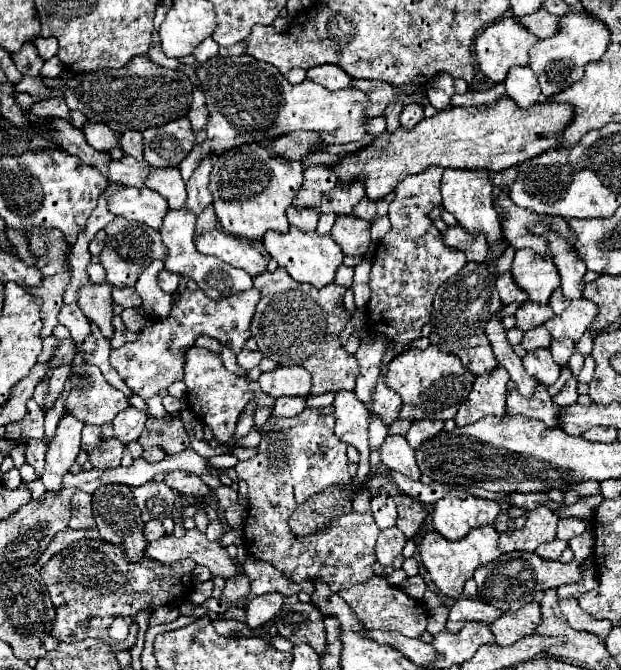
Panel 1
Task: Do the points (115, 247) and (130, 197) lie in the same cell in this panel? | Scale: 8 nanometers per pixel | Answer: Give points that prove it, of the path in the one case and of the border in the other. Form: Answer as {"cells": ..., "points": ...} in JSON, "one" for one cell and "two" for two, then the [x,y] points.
{"cells":"two","points":[[115,216],[124,218],[126,221],[138,222],[144,225],[148,225],[149,228],[159,230]]}

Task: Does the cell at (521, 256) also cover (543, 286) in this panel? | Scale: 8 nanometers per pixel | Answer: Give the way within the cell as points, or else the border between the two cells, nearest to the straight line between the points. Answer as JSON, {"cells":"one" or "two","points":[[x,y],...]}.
{"cells":"one","points":[[530,274]]}

